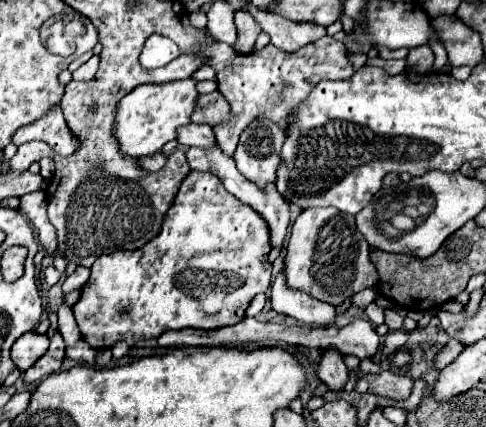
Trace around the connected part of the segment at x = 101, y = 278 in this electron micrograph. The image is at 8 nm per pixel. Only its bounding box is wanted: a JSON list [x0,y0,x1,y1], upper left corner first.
[72,170,272,350]

